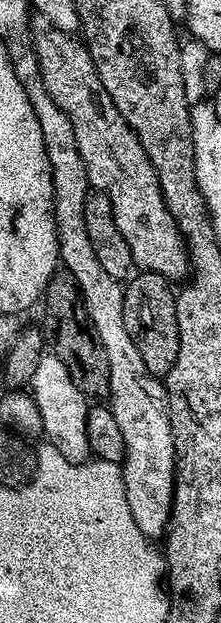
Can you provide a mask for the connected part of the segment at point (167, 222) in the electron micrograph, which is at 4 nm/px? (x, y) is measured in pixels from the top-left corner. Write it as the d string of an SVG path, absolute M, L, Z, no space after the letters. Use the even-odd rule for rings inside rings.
M41 16L34 18L31 42L41 67L41 83L45 83L49 99L53 99L53 103L57 103L61 111L65 111L69 123L73 123L73 135L77 139L77 151L81 151L81 159L85 163L88 186L96 193L103 193L105 199L113 203L113 219L117 219L117 228L121 230L121 235L125 235L125 243L129 243L132 262L142 272L156 273L172 283L182 282L191 273L187 242L165 203L161 183L157 179L157 171L153 171L153 163L149 163L149 155L145 155L145 149L141 147L137 135L131 130L129 123L125 123L121 111L117 111L109 91L105 91L86 44L78 36L53 27L49 19Z

